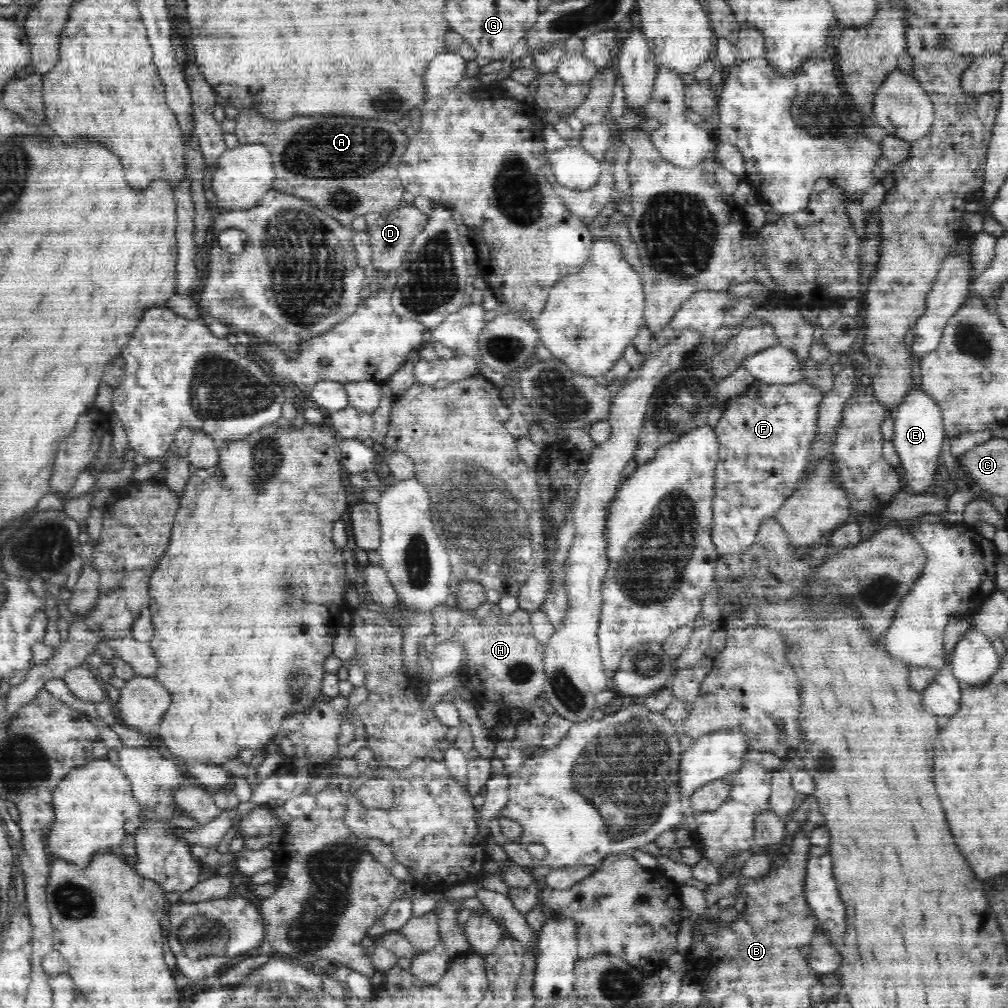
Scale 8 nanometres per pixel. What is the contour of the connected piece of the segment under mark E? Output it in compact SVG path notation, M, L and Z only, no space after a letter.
M912 389L902 404L898 406L893 424L892 442L901 461L900 468L904 468L906 480L914 488L912 492L922 492L924 488L930 486L936 474L938 456L942 450L943 439L947 436L943 429L942 411L924 390Z

